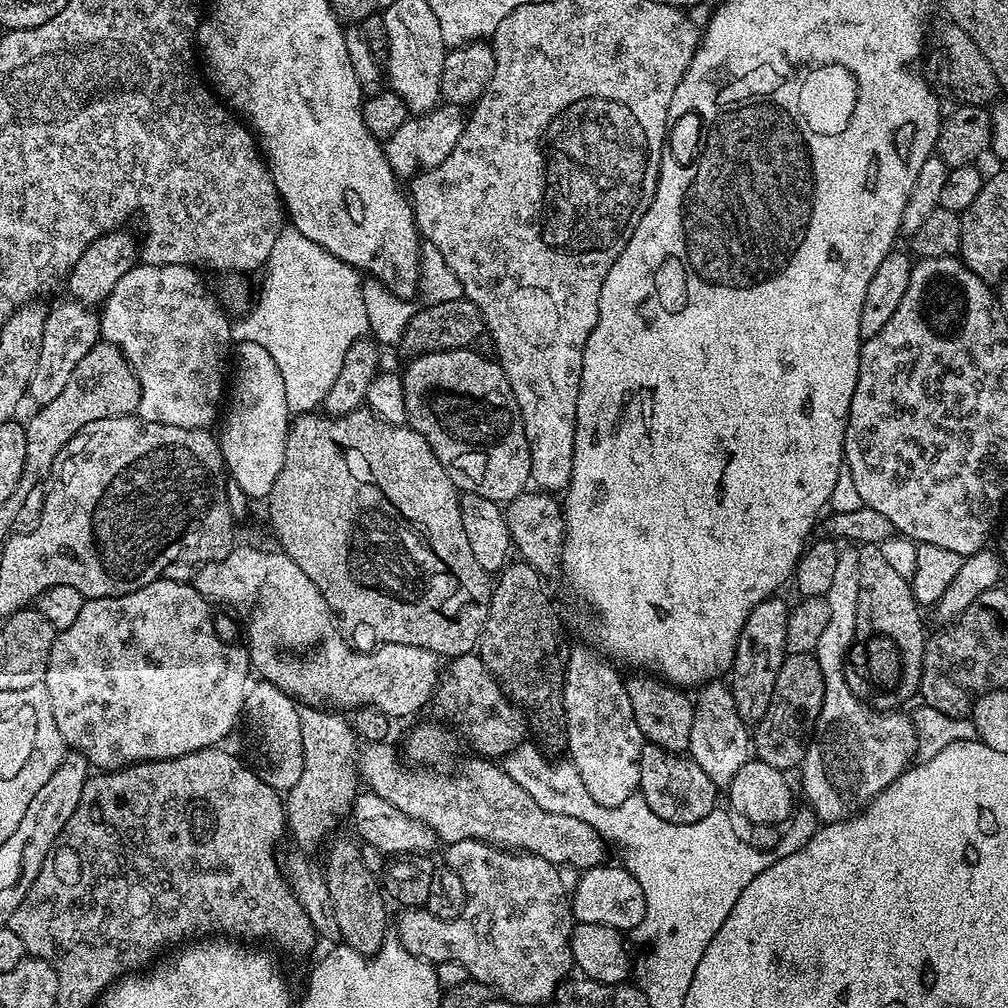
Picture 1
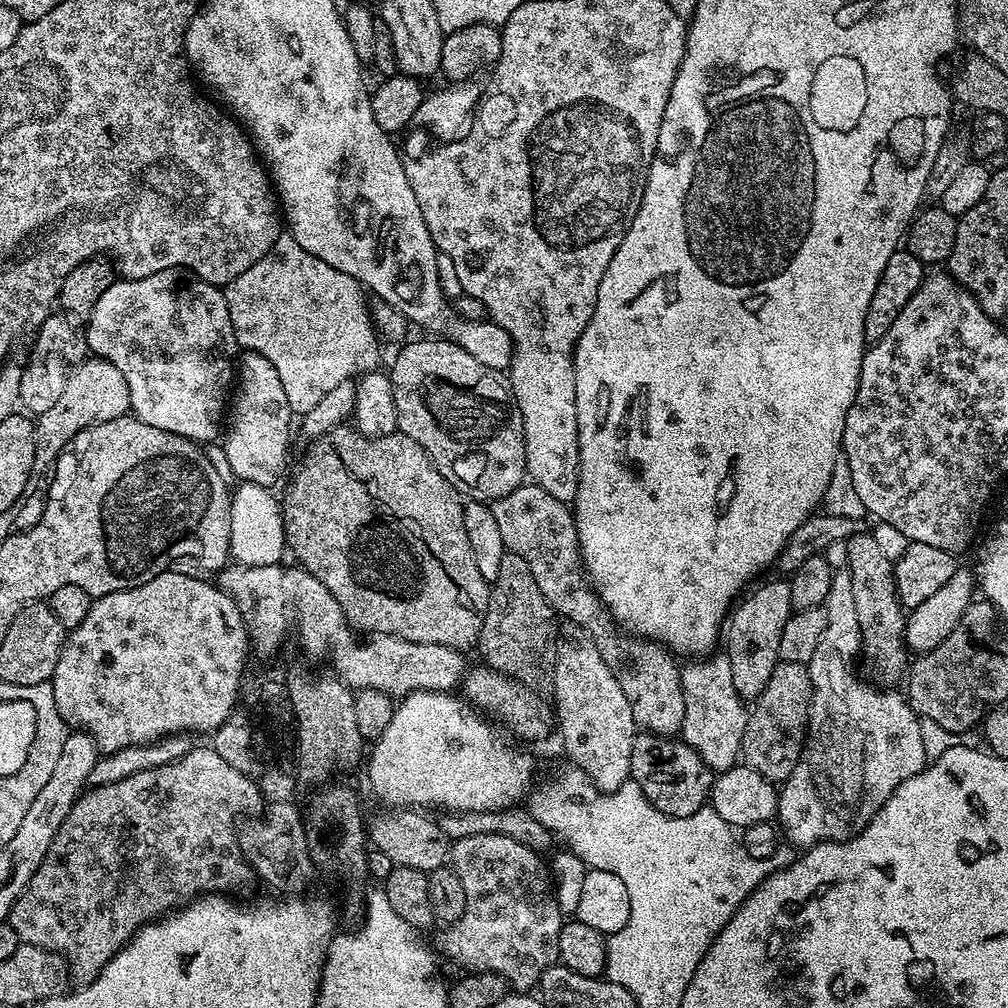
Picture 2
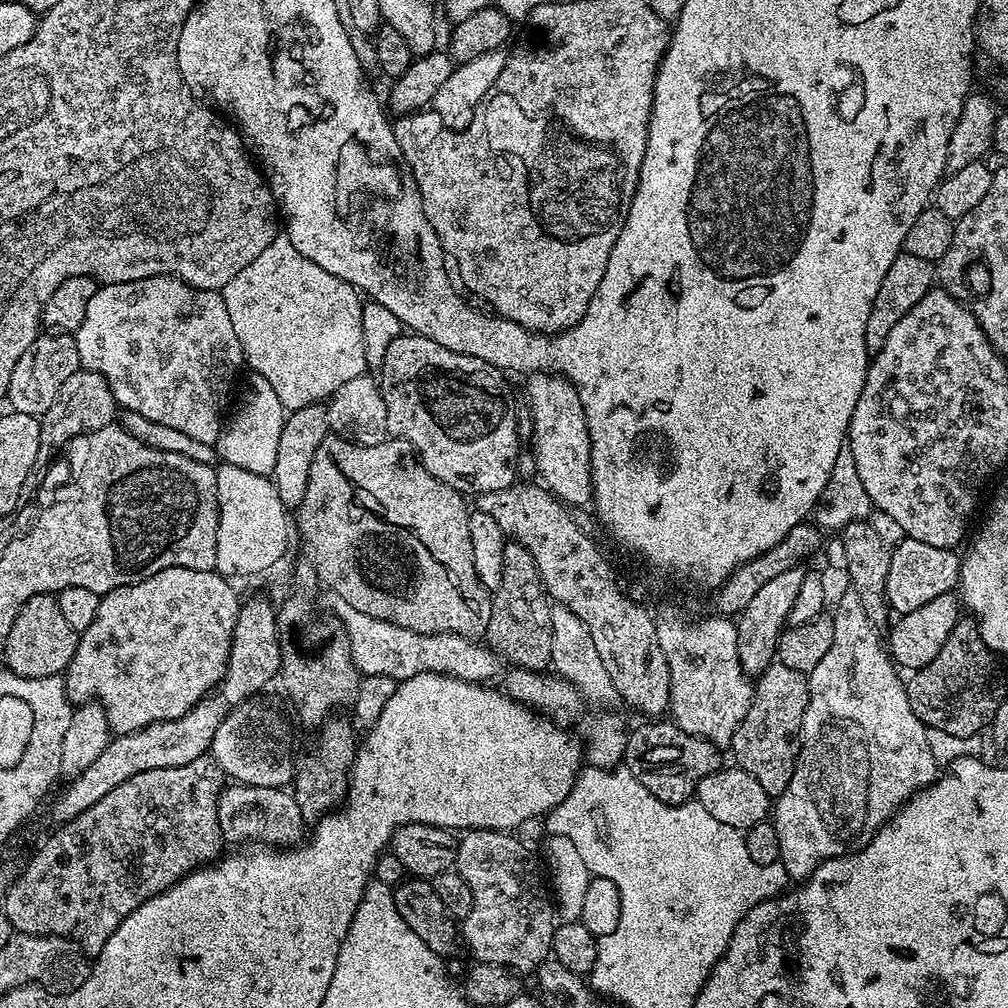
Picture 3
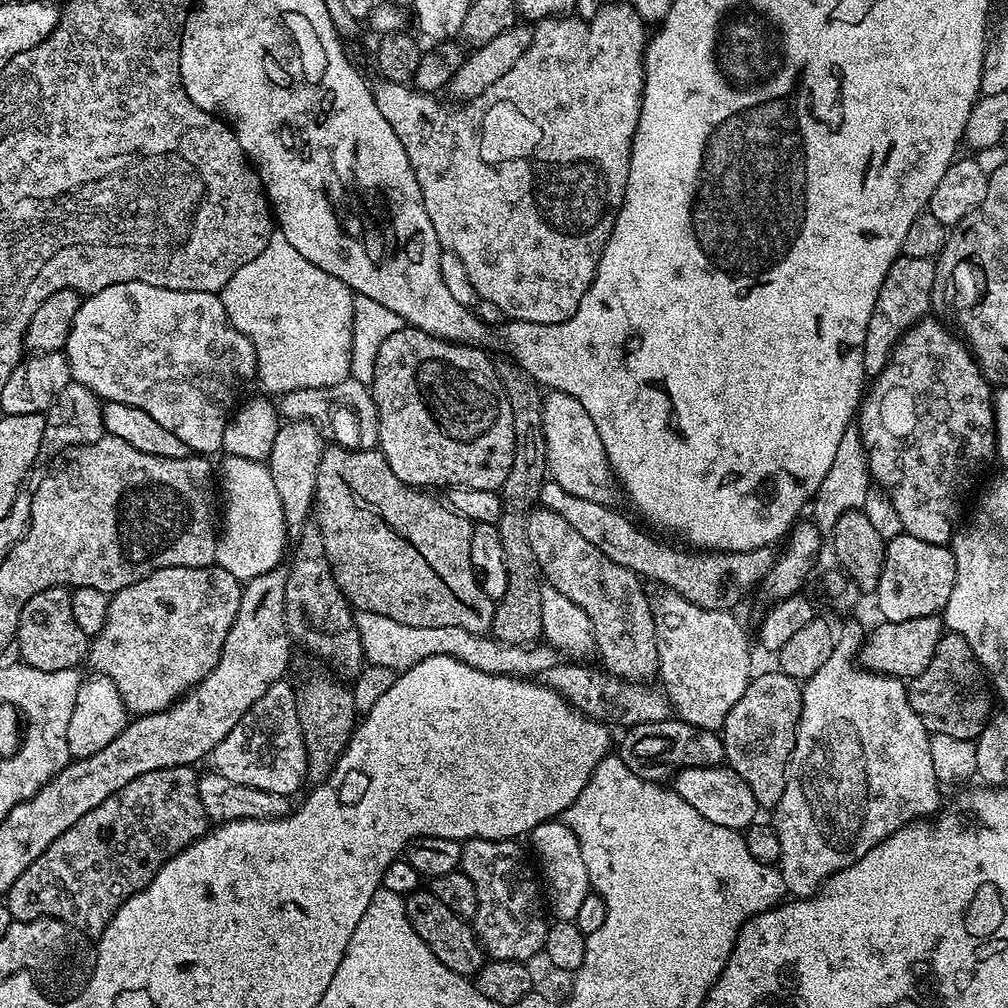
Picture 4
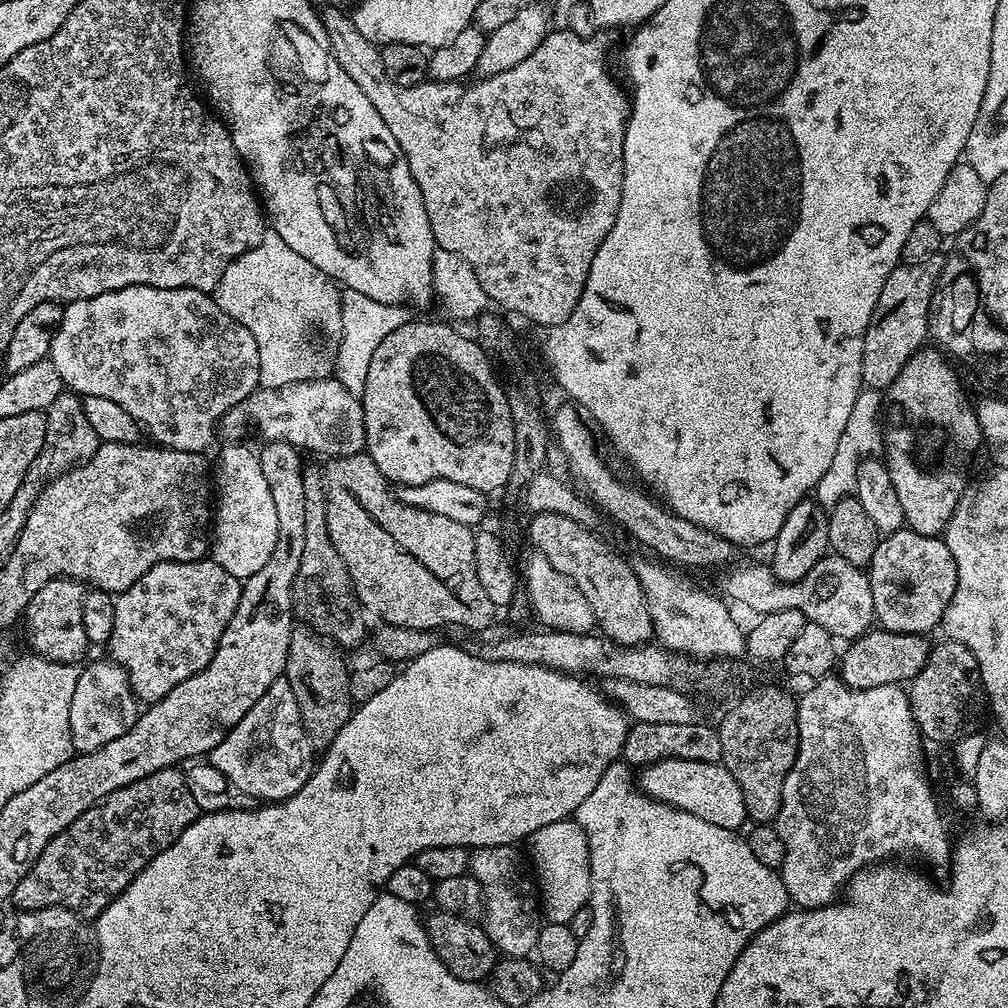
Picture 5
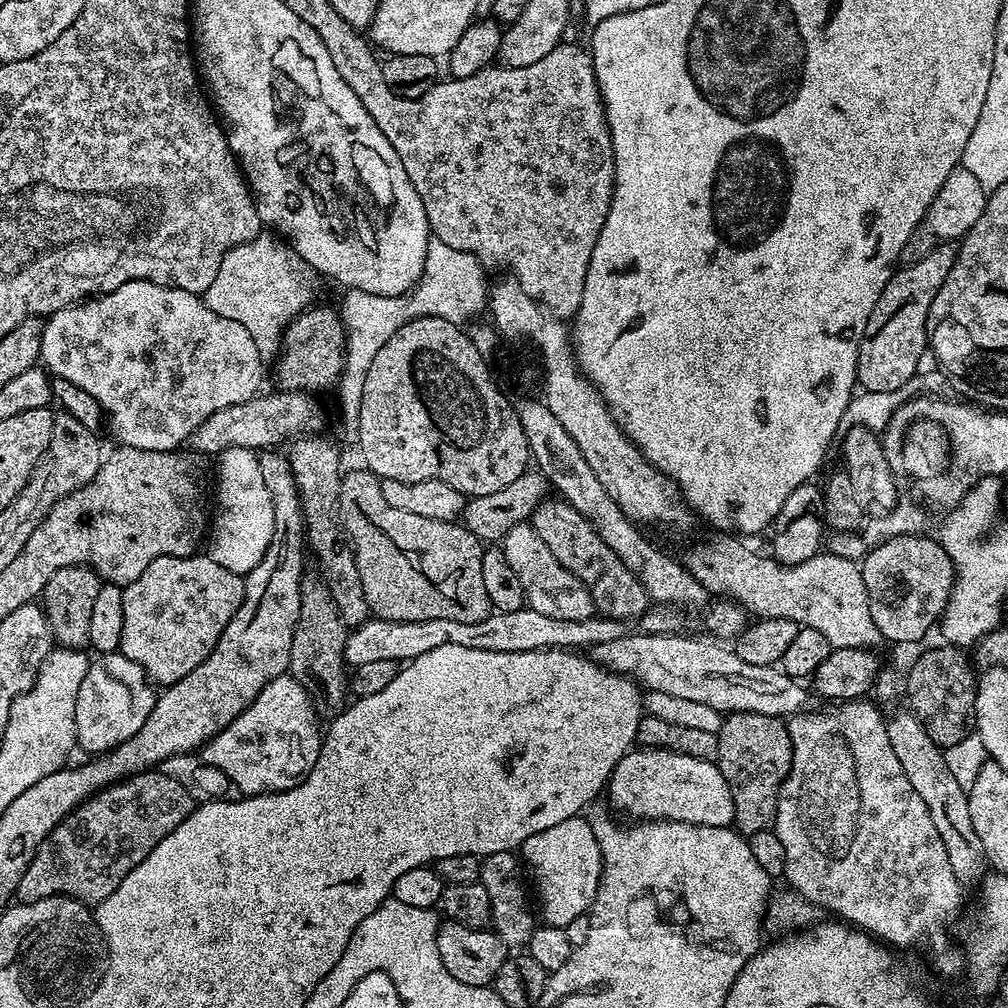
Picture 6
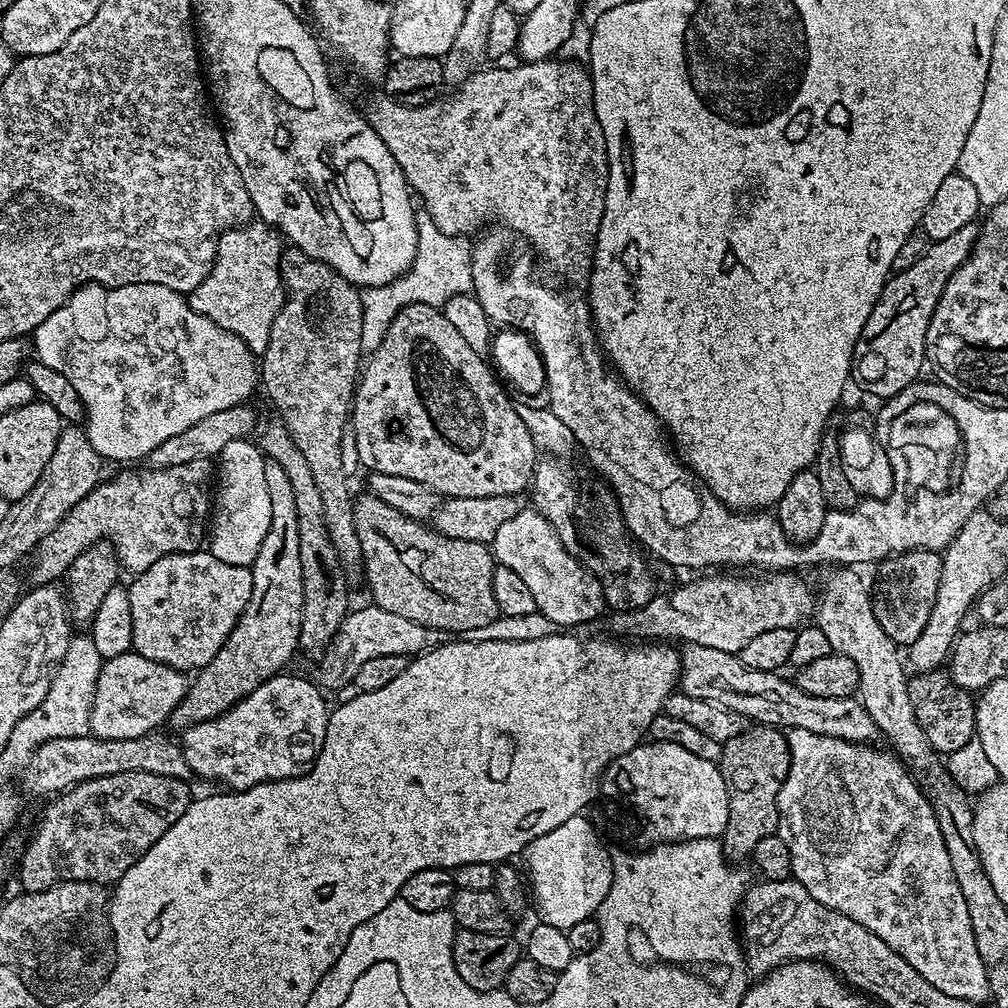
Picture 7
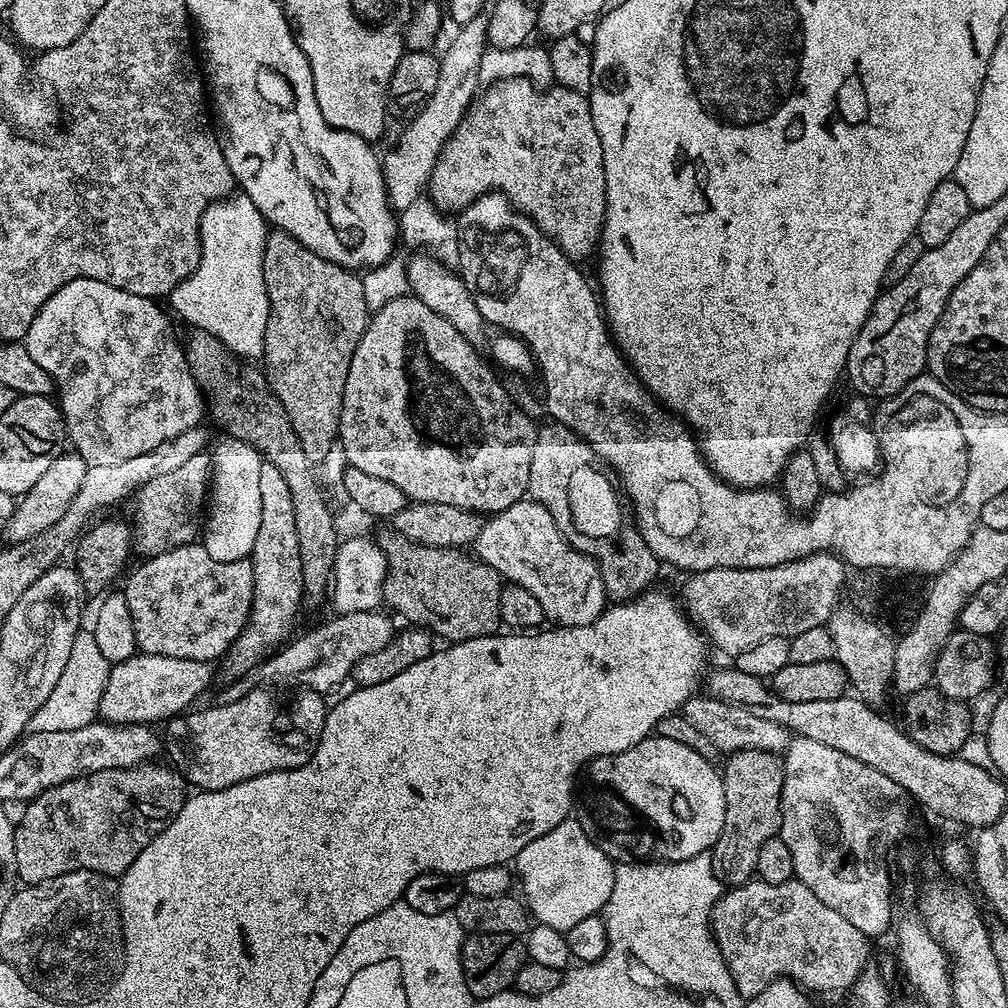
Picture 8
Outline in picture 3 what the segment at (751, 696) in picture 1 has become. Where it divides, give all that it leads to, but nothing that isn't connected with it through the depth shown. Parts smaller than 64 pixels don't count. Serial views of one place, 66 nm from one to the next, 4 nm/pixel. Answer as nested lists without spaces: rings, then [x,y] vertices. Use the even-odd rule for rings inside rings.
[[[803,567],[782,570],[771,582],[766,582],[754,598],[750,598],[746,610],[742,610],[735,621],[737,628],[738,659],[745,675],[749,678],[759,678],[776,660],[776,644],[780,633],[788,621],[790,606],[794,606],[794,597],[802,586],[802,578],[806,575]]]

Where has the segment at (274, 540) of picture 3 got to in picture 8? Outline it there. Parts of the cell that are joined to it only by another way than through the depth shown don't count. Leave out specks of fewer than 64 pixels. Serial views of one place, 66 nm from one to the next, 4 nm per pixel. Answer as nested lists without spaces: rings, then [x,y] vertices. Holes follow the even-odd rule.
[[[224,438],[214,448],[210,452],[212,478],[206,519],[202,524],[202,543],[210,558],[218,558],[218,562],[238,562],[251,557],[254,542],[258,539],[258,526],[262,526],[260,472],[265,461],[241,440]]]

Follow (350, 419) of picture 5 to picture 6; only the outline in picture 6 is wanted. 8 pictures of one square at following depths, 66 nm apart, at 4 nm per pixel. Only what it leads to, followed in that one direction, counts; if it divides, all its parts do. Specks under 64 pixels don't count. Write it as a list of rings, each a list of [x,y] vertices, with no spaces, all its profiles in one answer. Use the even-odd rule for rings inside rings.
[[[275,391],[269,396],[261,394],[238,406],[226,406],[226,410],[218,410],[218,414],[210,414],[210,418],[206,418],[206,422],[202,422],[198,430],[194,430],[190,441],[191,451],[216,458],[227,448],[272,450],[279,445],[276,443],[283,436],[296,438],[301,434],[316,434],[323,429],[320,427],[324,424],[324,408],[312,397],[315,395],[311,391]]]

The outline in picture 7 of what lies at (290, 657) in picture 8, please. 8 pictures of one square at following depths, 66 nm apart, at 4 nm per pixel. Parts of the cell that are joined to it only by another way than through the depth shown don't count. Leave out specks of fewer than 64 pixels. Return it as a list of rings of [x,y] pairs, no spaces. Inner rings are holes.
[[[369,603],[367,607],[360,608],[357,612],[356,609],[349,611],[342,626],[338,626],[334,638],[328,643],[326,651],[319,657],[319,683],[325,689],[337,690],[355,681],[361,666],[373,658],[415,658],[425,649],[437,648],[439,644],[445,643],[446,633],[438,628],[427,628],[418,622],[410,622],[410,618],[390,614],[390,610],[382,610],[377,604]]]

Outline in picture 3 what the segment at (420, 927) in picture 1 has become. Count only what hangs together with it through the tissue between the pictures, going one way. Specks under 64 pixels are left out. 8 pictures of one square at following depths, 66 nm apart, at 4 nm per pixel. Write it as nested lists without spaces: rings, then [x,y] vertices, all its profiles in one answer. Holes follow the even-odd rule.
[[[477,828],[465,831],[459,840],[463,842],[464,848],[484,848],[484,876],[480,876],[480,884],[470,885],[470,890],[474,894],[474,906],[462,921],[463,947],[468,947],[472,951],[471,959],[481,964],[494,962],[498,966],[511,968],[517,974],[535,973],[540,964],[549,959],[558,923],[554,900],[542,875],[541,865],[540,868],[536,865],[531,850],[516,837],[516,834]]]

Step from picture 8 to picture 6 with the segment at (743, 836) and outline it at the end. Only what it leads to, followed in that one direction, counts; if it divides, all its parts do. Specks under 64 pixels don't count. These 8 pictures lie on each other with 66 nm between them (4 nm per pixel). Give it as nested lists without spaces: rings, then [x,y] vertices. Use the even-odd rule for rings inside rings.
[[[734,712],[724,716],[724,724],[716,733],[718,738],[718,758],[714,761],[720,768],[722,778],[732,788],[734,798],[735,831],[745,837],[753,836],[773,827],[776,818],[776,807],[780,797],[780,787],[788,777],[792,765],[792,739],[788,733],[788,725],[779,716],[767,716],[754,712]]]

